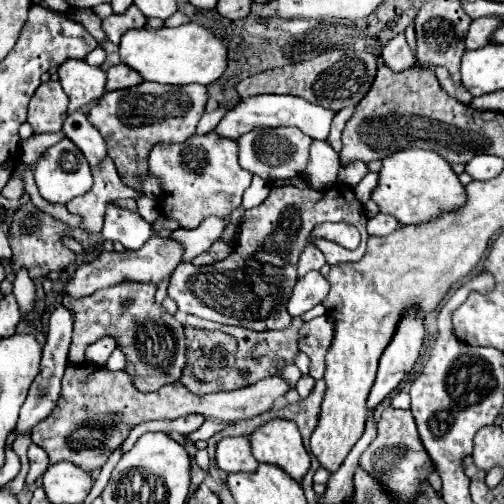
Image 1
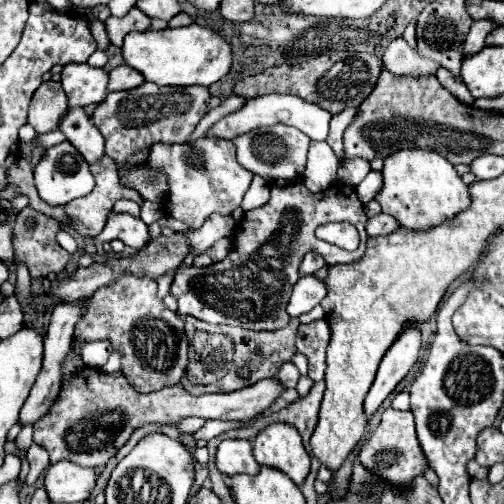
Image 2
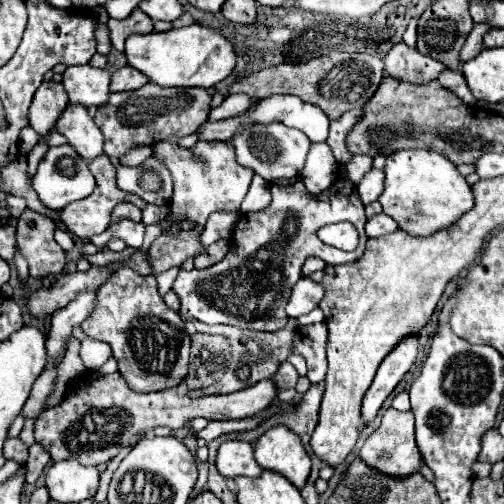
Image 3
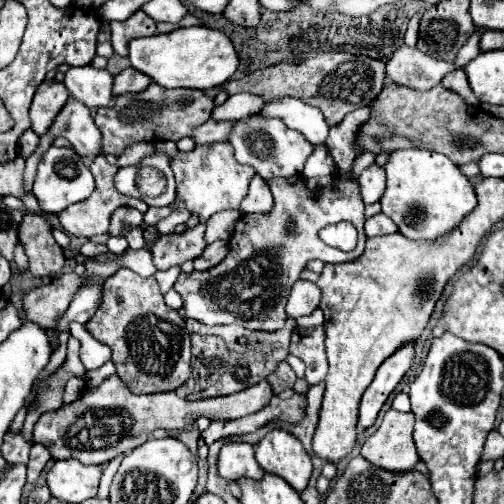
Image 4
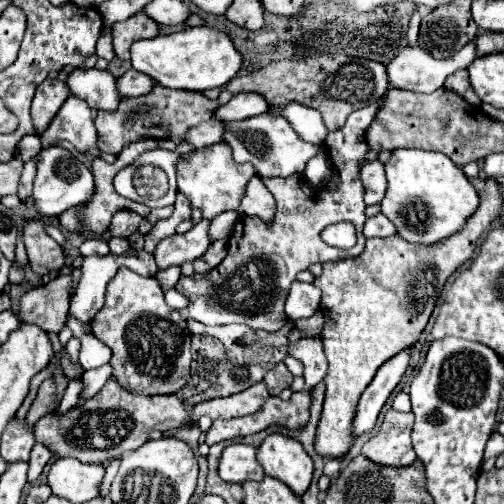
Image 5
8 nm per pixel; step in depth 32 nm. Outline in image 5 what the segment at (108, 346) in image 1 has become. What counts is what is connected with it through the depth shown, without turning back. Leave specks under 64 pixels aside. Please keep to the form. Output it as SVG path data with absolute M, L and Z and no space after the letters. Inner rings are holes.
M70 318L68 328L82 342L82 348L80 348L80 364L84 366L84 370L100 368L106 362L110 362L110 348L106 344L102 344L100 340L96 340L92 334L84 332L84 328L82 328L82 324L78 320L72 320Z

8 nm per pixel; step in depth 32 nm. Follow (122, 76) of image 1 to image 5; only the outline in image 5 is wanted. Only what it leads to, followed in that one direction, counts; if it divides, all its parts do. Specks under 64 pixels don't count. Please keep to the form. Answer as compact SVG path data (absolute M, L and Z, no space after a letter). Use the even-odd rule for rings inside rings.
M130 68L128 72L124 72L120 78L116 78L116 90L122 96L140 96L152 90L156 82L150 76L144 76L142 72L136 72L134 68Z

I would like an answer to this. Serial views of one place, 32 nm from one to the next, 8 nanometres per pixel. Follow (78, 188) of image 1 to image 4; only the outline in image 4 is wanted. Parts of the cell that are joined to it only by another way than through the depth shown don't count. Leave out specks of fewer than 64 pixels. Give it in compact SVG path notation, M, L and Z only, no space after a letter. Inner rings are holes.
M50 146L50 150L42 156L38 164L38 174L34 178L34 194L40 200L40 206L44 212L58 214L66 206L86 200L94 190L94 176L90 174L88 166L84 166L82 158L72 148L56 148Z

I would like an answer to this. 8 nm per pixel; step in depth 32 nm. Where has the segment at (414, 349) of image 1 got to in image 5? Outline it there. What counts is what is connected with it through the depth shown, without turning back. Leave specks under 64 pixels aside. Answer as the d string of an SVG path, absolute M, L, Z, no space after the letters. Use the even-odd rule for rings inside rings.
M406 348L404 352L398 352L392 360L386 360L378 368L374 380L360 396L356 418L354 418L354 436L360 436L374 428L384 402L388 400L392 390L398 386L400 378L408 370L408 364L410 364L410 348Z

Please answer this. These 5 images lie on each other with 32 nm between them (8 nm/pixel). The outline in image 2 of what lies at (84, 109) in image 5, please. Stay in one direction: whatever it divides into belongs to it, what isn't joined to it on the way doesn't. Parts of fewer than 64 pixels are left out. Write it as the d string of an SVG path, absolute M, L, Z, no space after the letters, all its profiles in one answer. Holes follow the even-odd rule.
M84 108L68 110L60 122L60 130L78 148L78 152L86 158L88 164L94 164L96 160L100 160L106 154L104 138L100 134L100 130L92 124L92 120L84 112Z

